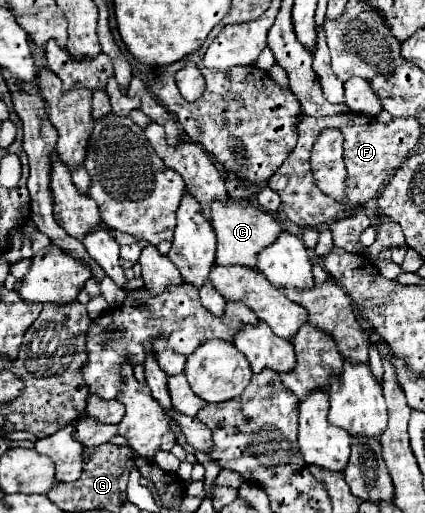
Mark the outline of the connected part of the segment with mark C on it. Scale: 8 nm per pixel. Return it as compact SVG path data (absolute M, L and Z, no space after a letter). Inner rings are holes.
M226 197L226 201L214 201L210 207L210 217L212 217L212 229L216 233L216 263L220 265L248 265L256 267L256 255L260 249L270 245L282 227L276 223L276 219L262 211L260 207L254 207L246 199L234 199Z

